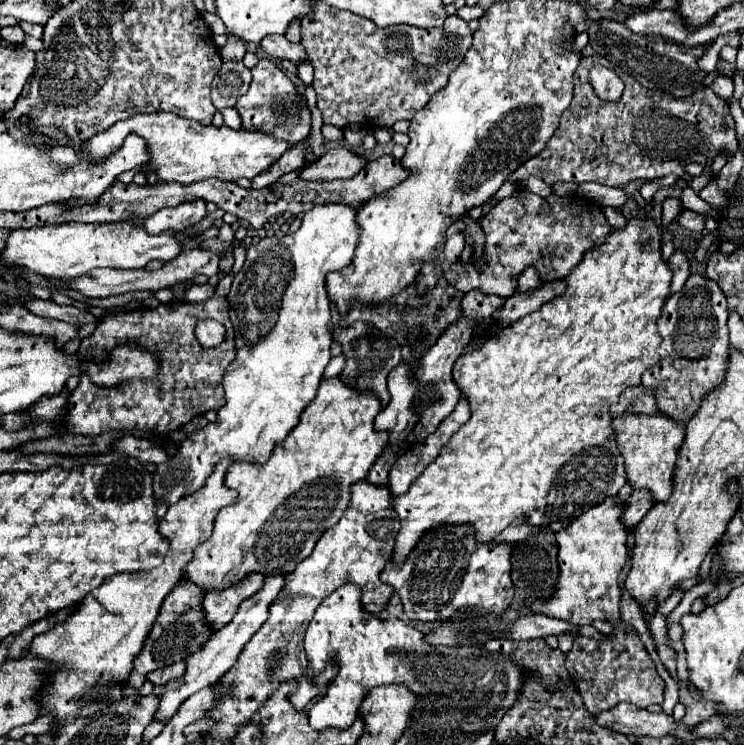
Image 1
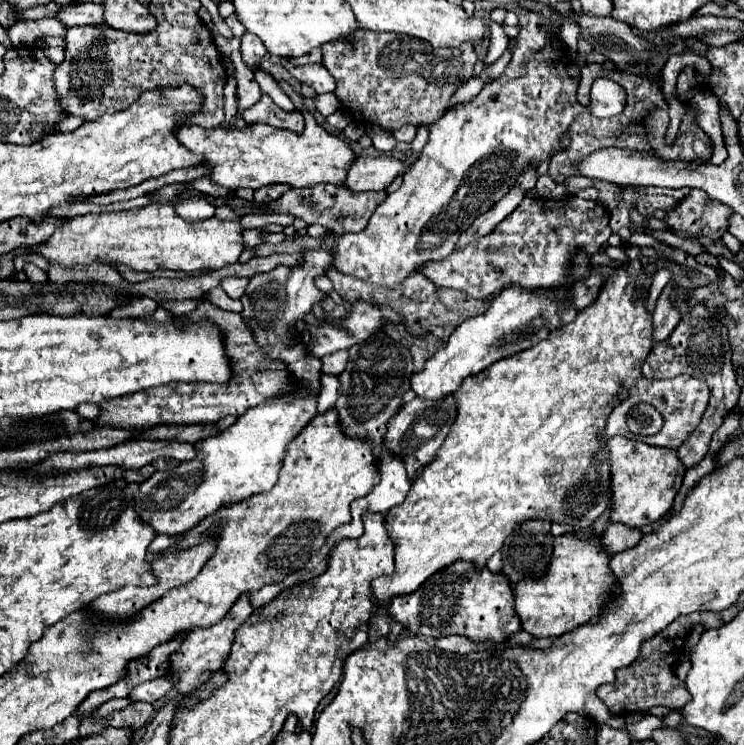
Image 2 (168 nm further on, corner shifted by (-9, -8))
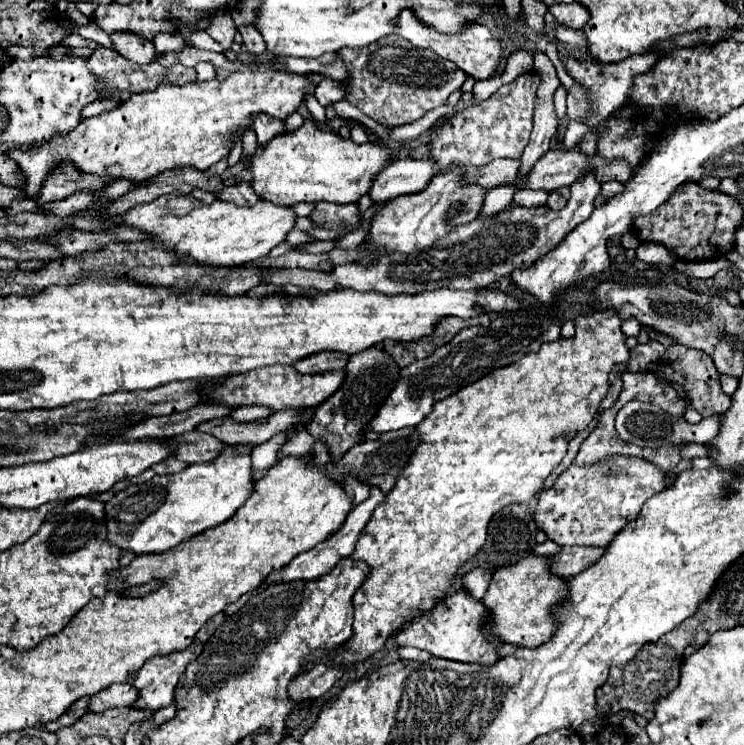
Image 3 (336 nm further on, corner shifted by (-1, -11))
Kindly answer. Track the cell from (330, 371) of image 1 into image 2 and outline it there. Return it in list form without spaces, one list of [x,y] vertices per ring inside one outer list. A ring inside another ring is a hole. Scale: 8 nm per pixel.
[[[323,375],[321,377],[321,393],[319,393],[319,413],[325,413],[327,409],[331,409],[337,401],[337,397],[341,395],[341,383],[337,375]]]

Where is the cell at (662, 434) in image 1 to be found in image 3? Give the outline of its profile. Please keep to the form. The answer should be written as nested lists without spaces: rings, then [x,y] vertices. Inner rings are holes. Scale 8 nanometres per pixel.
[[[613,456],[607,462],[601,462],[597,466],[585,466],[585,468],[577,468],[573,464],[557,478],[557,482],[549,490],[541,492],[541,496],[537,500],[537,508],[533,512],[533,520],[535,520],[537,528],[543,530],[547,534],[547,538],[557,542],[559,546],[601,546],[601,548],[605,548],[615,538],[615,534],[619,530],[623,530],[623,526],[629,520],[637,518],[637,512],[641,510],[641,506],[647,498],[665,490],[663,476],[665,474],[659,468],[655,468],[653,464],[649,464],[641,458]]]

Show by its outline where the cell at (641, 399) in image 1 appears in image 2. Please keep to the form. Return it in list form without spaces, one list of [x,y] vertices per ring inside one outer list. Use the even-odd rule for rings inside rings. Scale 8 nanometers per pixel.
[[[681,375],[681,377],[675,377],[675,379],[667,379],[667,381],[649,381],[645,377],[641,377],[631,389],[629,389],[629,399],[623,401],[621,405],[617,405],[609,417],[607,417],[607,425],[605,425],[605,431],[603,431],[603,437],[615,437],[615,435],[623,435],[623,437],[637,437],[633,433],[629,433],[627,425],[625,425],[625,417],[627,417],[627,411],[637,405],[637,403],[649,403],[653,405],[665,425],[661,427],[661,433],[655,433],[651,437],[641,437],[641,441],[647,441],[651,445],[661,445],[661,447],[671,447],[671,449],[677,449],[685,439],[687,435],[699,425],[701,421],[701,415],[705,411],[705,405],[709,401],[709,387],[705,385],[705,381],[697,379],[697,377],[691,377],[691,375]]]

